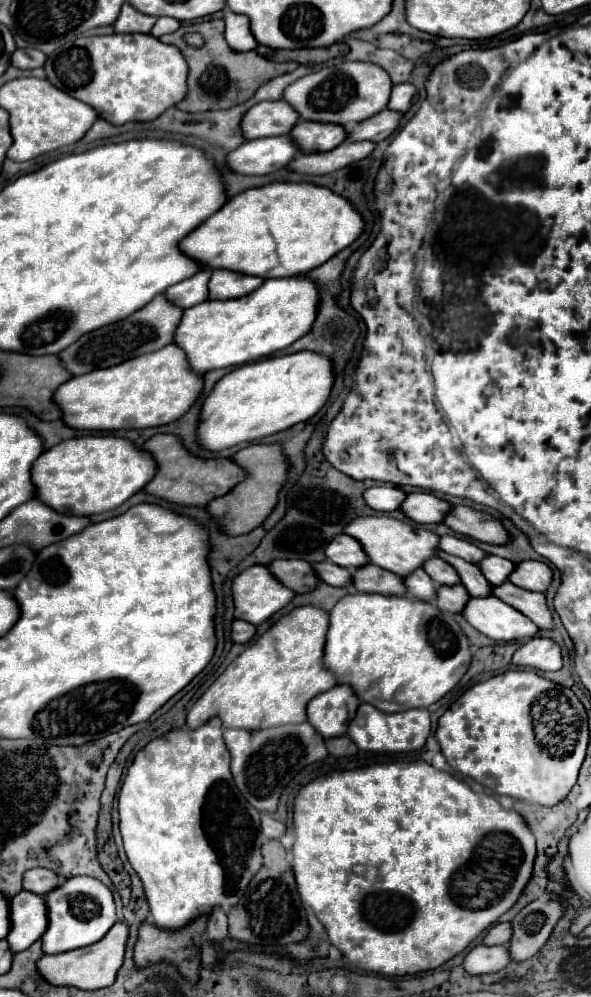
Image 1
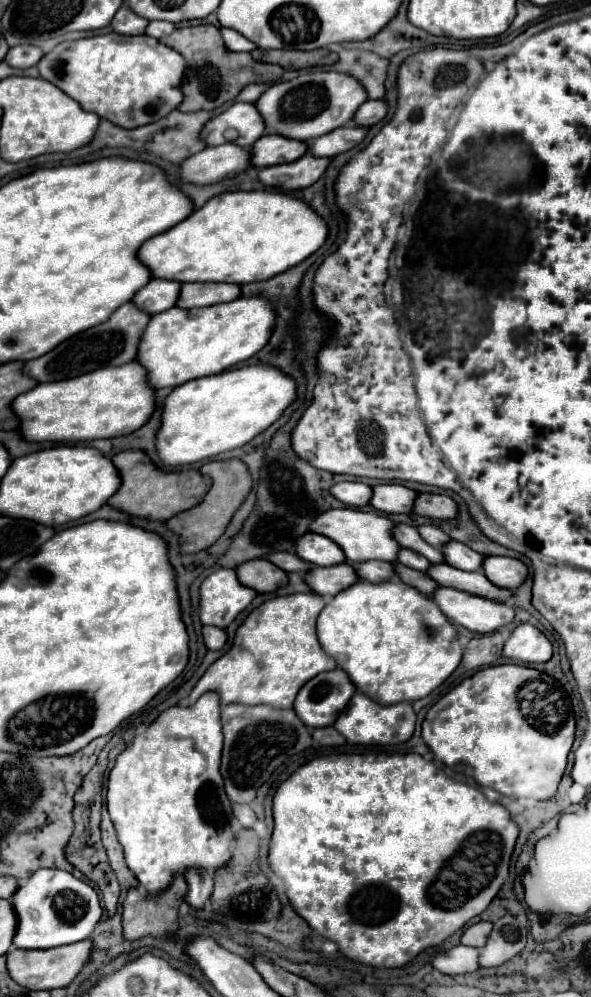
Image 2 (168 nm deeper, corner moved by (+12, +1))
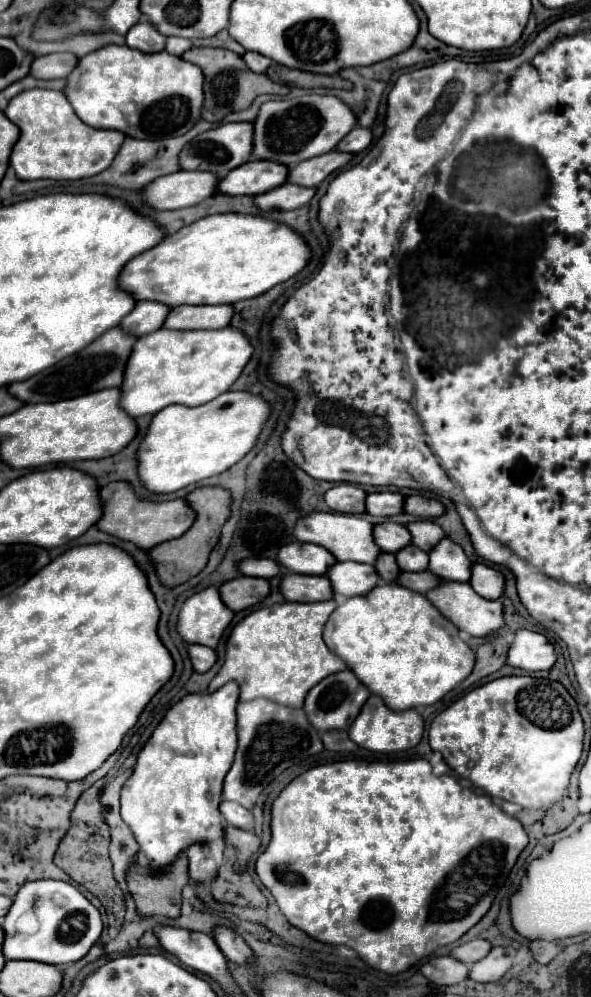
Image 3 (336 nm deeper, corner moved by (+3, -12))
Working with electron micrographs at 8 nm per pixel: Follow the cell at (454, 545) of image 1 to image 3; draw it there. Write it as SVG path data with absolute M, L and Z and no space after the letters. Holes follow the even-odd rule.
M430 520L412 522L412 524L408 524L408 530L412 534L412 544L416 542L416 546L424 552L430 552L430 548L434 548L446 536L444 530Z

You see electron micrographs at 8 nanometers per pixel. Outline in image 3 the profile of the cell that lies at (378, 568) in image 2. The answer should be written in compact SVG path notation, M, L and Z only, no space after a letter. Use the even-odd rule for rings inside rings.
M338 562L328 570L326 576L330 578L336 596L346 596L346 598L368 594L370 590L376 588L380 580L374 566L358 562Z

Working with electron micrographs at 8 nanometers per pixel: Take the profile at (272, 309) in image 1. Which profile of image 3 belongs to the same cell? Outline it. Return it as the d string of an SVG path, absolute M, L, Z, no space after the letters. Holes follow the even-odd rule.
M232 326L218 330L166 330L160 328L152 334L140 336L134 344L130 362L126 366L126 378L122 384L122 408L138 418L144 414L156 414L170 404L200 406L238 380L242 370L252 358L250 338Z

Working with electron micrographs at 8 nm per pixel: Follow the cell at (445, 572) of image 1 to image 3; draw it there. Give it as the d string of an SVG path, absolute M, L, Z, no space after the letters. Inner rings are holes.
M410 544L406 546L406 550L396 554L396 562L404 572L422 572L428 568L428 554Z

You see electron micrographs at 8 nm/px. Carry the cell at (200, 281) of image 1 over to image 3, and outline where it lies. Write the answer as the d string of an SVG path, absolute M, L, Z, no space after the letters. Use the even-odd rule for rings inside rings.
M138 302L136 308L122 320L122 328L134 336L150 334L162 328L168 312L170 312L170 306L166 308L162 306L162 302Z

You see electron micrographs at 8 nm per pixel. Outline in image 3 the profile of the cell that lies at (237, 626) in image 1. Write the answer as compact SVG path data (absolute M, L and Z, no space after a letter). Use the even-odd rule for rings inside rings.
M190 646L188 652L190 652L196 672L208 672L216 664L216 658L218 658L216 650L208 646Z

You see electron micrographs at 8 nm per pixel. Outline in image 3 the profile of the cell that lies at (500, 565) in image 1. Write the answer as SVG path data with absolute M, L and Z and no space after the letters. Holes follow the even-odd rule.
M444 538L430 552L430 570L442 580L468 582L472 574L472 560L464 554L464 550L458 544L454 544L450 538Z

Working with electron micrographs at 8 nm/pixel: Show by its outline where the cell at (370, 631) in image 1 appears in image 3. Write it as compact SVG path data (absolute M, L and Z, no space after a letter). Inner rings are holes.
M380 584L378 590L372 590L366 596L342 600L324 626L324 642L346 662L346 666L372 694L380 696L384 704L396 712L436 704L462 680L466 680L474 668L474 652L460 638L458 628L450 620L442 618L424 594L398 584Z

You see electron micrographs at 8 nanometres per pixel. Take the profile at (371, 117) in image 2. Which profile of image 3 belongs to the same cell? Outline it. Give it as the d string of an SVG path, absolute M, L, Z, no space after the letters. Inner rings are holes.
M356 126L356 128L354 128L354 130L352 130L352 132L338 144L336 150L358 154L358 152L366 150L370 144L372 144L372 130L370 130L370 128Z

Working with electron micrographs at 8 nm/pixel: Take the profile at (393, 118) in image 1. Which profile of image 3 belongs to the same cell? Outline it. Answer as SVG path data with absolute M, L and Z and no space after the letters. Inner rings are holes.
M332 150L322 156L314 156L306 162L300 162L294 168L290 168L288 182L302 184L302 186L318 186L326 176L344 168L352 158L354 158L354 154L340 152L340 150Z

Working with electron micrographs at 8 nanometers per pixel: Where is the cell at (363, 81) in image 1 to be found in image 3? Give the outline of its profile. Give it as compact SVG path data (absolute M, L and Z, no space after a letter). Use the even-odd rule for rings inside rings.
M304 94L286 100L270 100L260 106L254 122L254 156L296 166L302 160L326 154L358 124L354 110L332 94Z

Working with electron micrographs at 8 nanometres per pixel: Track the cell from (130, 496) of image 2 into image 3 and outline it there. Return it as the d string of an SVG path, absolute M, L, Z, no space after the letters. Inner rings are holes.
M110 482L108 486L104 486L100 490L100 498L104 504L104 514L98 520L98 528L120 540L130 540L130 542L138 544L140 548L152 548L170 538L178 538L196 520L196 512L186 502L186 498L164 500L164 502L142 500L136 496L134 488L128 482Z

